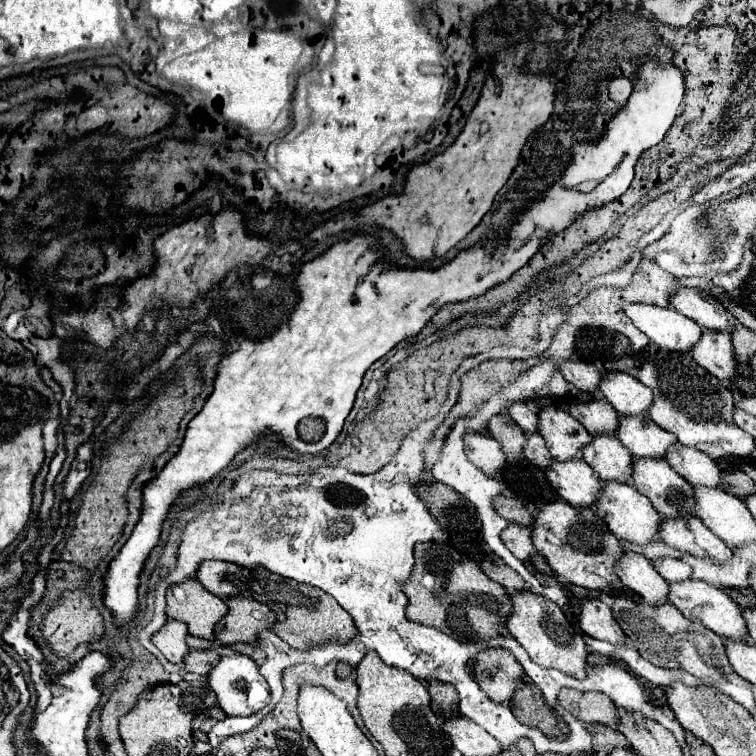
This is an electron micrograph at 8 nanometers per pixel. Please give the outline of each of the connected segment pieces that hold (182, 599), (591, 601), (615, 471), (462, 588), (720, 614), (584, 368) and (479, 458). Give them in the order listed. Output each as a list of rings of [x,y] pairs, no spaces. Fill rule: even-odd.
[[[195,578],[169,586],[165,596],[165,610],[169,618],[183,620],[189,634],[213,640],[213,630],[219,622],[219,616],[227,614],[227,604],[221,598],[207,592]]]
[[[581,598],[581,614],[579,614],[579,628],[597,640],[607,640],[611,644],[627,642],[627,636],[619,628],[613,612],[605,602],[599,598]]]
[[[593,436],[589,444],[581,448],[583,460],[595,470],[595,474],[607,482],[629,482],[631,476],[631,452],[613,436]]]
[[[417,542],[415,544],[415,566],[409,580],[403,584],[403,592],[407,592],[407,608],[405,614],[409,620],[439,628],[441,632],[461,638],[461,640],[481,640],[487,636],[495,636],[503,628],[503,620],[499,614],[507,612],[507,594],[505,590],[485,576],[479,566],[461,556],[455,548],[445,542]],[[429,574],[435,578],[433,588],[425,586],[423,576]]]
[[[687,578],[681,582],[669,582],[669,602],[673,606],[677,606],[683,616],[687,620],[693,622],[701,622],[705,628],[713,630],[719,636],[735,636],[737,640],[743,638],[747,640],[747,628],[743,624],[743,616],[741,616],[741,608],[719,588],[703,582],[703,580],[695,580],[695,578]]]
[[[563,360],[559,362],[559,372],[567,382],[571,382],[577,390],[595,392],[601,380],[601,372],[595,372],[593,364],[577,362],[577,360]]]
[[[467,432],[463,436],[463,442],[467,458],[477,468],[487,472],[487,476],[497,476],[501,472],[501,468],[505,466],[505,454],[497,440],[481,432]]]

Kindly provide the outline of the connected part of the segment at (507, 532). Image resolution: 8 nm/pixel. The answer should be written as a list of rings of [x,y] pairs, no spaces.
[[[509,522],[507,528],[499,534],[503,544],[507,544],[507,548],[519,558],[519,560],[529,560],[535,554],[535,546],[531,544],[531,532],[527,526]]]

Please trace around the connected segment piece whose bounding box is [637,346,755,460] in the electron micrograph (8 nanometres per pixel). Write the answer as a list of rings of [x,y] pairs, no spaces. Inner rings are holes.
[[[661,348],[643,350],[643,364],[639,366],[637,380],[653,390],[653,402],[649,406],[649,418],[663,430],[677,436],[685,446],[697,448],[711,458],[725,456],[749,458],[755,450],[755,442],[731,420],[733,416],[733,392],[705,368],[701,368],[687,352],[667,352]]]

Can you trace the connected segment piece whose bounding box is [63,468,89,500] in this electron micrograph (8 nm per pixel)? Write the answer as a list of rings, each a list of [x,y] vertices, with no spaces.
[[[81,468],[81,470],[71,470],[63,482],[63,496],[65,500],[71,500],[73,494],[79,490],[79,486],[83,484],[83,480],[89,476],[89,468]]]

